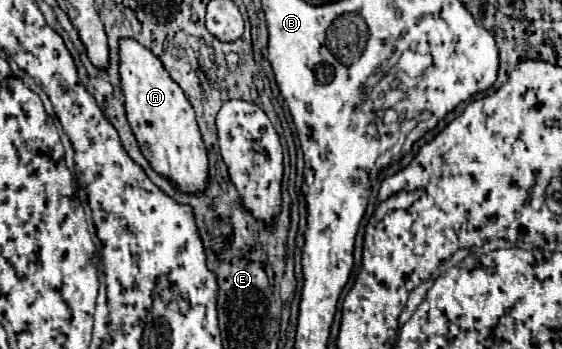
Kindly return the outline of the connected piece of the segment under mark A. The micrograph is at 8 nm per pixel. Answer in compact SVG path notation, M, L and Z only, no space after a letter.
M119 42L119 56L127 120L137 138L141 154L149 160L151 168L171 180L177 190L189 196L203 194L209 186L209 162L199 126L195 122L195 112L187 96L163 70L159 58L155 58L147 48L139 46L139 42Z

